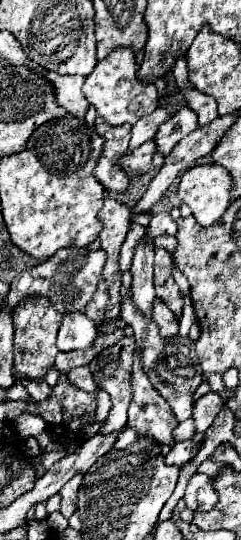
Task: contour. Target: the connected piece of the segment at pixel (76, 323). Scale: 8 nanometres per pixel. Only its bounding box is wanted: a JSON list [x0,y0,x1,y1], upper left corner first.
[57,312,97,352]

